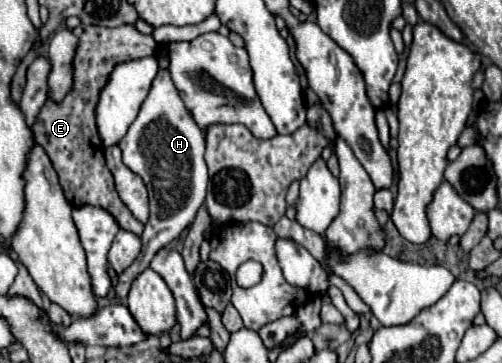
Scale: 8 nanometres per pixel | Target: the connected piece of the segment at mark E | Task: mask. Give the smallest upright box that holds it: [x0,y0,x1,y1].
[34,24,158,236]

